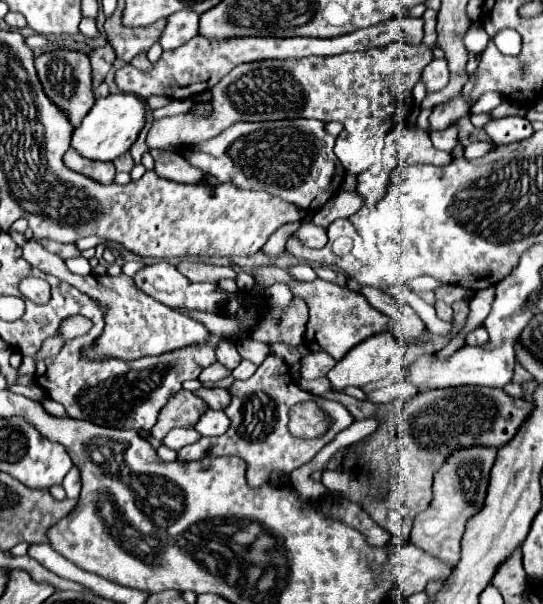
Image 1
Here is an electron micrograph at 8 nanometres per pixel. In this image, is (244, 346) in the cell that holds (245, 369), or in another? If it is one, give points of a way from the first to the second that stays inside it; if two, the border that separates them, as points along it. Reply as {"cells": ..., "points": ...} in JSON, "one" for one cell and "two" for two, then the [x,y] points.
{"cells":"two","points":[[242,359],[250,360],[258,367]]}

